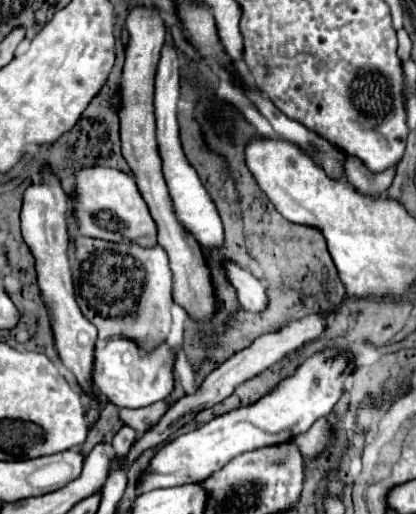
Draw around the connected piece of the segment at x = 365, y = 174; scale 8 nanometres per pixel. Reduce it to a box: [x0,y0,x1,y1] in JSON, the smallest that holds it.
[348,157,394,195]

